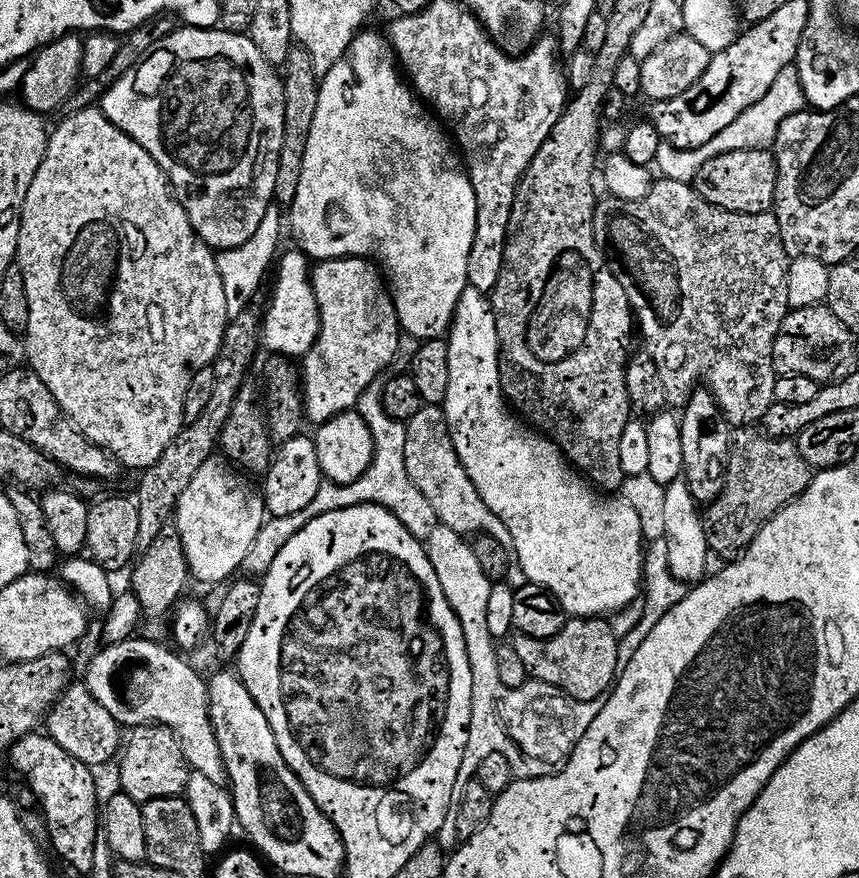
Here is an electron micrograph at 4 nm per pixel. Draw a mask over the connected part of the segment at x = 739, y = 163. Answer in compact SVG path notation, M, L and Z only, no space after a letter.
M764 148L734 150L711 158L694 179L694 187L706 202L727 212L762 214L772 212L776 202L776 158Z

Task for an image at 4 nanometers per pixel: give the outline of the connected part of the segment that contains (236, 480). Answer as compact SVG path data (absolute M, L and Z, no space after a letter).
M213 454L194 474L194 482L186 486L186 490L176 502L174 523L180 534L184 554L188 559L188 571L204 584L220 584L231 581L242 569L243 560L250 553L254 540L258 538L266 521L264 497L223 455Z

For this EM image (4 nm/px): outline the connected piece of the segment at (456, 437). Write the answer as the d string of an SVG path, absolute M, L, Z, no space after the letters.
M467 287L460 295L460 301L456 306L456 314L452 317L452 327L446 336L448 342L448 353L450 354L450 390L446 390L446 398L442 405L448 425L452 431L452 441L458 450L458 458L470 476L470 482L478 490L482 502L490 506L498 518L510 530L512 539L511 547L514 549L515 559L518 561L518 568L525 572L527 579L533 584L540 584L547 592L551 592L556 600L564 608L565 613L572 618L604 618L607 612L620 612L627 604L637 603L642 592L646 564L644 564L644 548L646 541L642 532L642 524L635 510L628 505L627 501L617 498L612 494L605 494L597 490L577 469L568 462L568 457L561 452L554 441L549 440L543 432L529 426L513 409L507 400L504 399L504 391L500 385L500 349L502 347L502 334L495 326L494 310L491 299L479 290Z

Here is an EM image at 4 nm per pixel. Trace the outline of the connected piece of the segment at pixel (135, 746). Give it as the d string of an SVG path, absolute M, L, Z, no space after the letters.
M144 724L133 727L123 741L119 764L119 791L136 800L141 806L154 799L181 797L191 775L180 740L175 732L164 725Z

